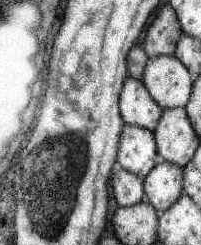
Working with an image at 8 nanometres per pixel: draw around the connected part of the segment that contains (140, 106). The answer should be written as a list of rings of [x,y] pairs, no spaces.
[[[130,78],[127,88],[122,88],[122,99],[119,102],[125,124],[139,126],[154,131],[162,118],[163,108],[154,100],[142,80]]]

